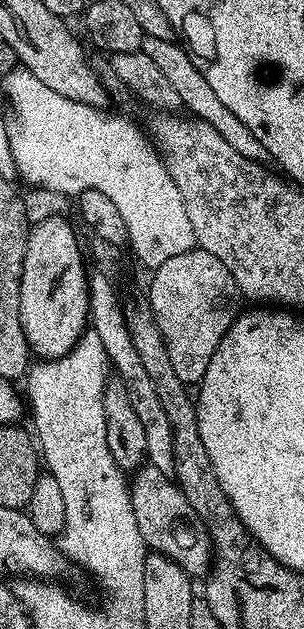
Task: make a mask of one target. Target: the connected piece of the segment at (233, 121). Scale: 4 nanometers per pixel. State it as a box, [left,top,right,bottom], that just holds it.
[139,35,269,162]

